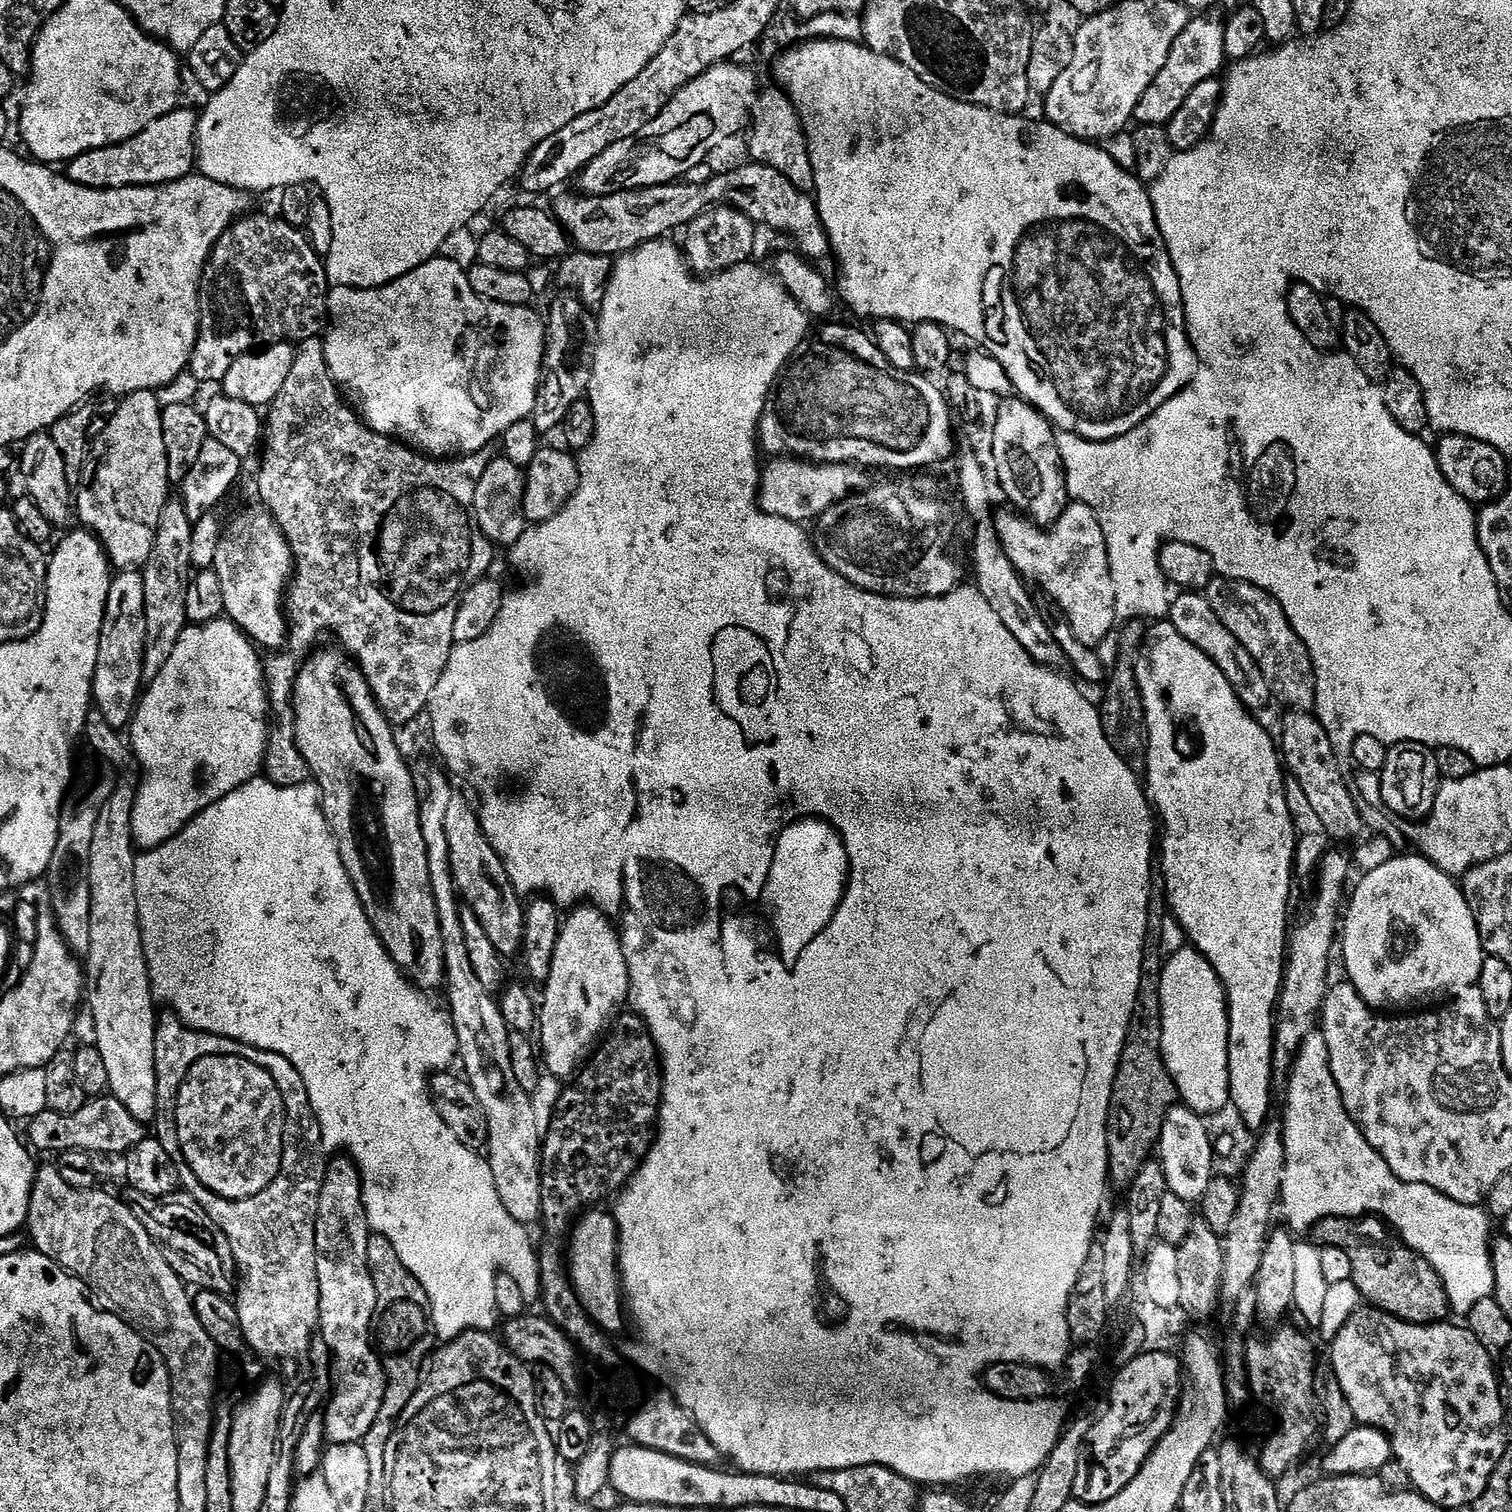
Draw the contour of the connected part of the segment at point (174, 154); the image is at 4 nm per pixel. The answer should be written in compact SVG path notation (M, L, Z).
M184 106L150 122L132 140L111 144L98 150L90 150L78 158L68 161L66 175L78 186L87 188L134 188L154 184L168 184L193 175L196 162L197 113Z

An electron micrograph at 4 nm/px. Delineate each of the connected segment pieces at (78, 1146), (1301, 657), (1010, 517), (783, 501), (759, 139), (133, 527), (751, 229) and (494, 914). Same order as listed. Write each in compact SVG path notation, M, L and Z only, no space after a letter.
M105 1094L99 1098L92 1098L85 1102L74 1114L58 1114L57 1112L45 1111L42 1114L32 1117L27 1121L28 1136L26 1140L29 1145L37 1153L52 1152L51 1154L59 1154L62 1152L87 1152L89 1154L97 1154L96 1152L109 1152L110 1155L127 1154L133 1146L138 1142L146 1139L145 1125L139 1124L130 1114L122 1102L118 1102L115 1096Z
M1214 578L1208 583L1206 595L1222 626L1246 646L1258 670L1262 670L1262 678L1266 678L1266 686L1270 686L1273 701L1277 705L1285 704L1283 707L1288 710L1311 713L1316 707L1316 675L1312 672L1312 659L1276 599L1261 588L1223 578Z
M1069 503L1068 509L1051 526L1041 526L1032 523L1029 517L1007 510L995 517L997 534L1001 546L1008 555L1017 574L1029 585L1044 588L1044 592L1064 611L1063 619L1074 630L1074 638L1088 648L1096 648L1117 627L1116 603L1114 602L1114 582L1110 578L1110 558L1106 550L1106 538L1102 534L1102 526L1085 504Z
M772 458L767 462L769 464L765 463L760 473L758 503L761 512L783 520L815 521L827 508L863 489L866 484L859 476L861 473L850 464L813 464L795 458Z
M775 90L769 96L761 95L750 108L750 128L752 124L752 137L748 140L748 152L753 161L757 164L765 164L785 176L791 184L804 190L812 182L812 163L808 153L808 141L804 139L804 130L800 126L800 119L792 107L791 101L783 91Z
M135 392L129 396L123 397L119 401L120 404L116 408L116 413L108 420L108 425L100 432L100 437L93 439L90 444L90 451L87 453L82 479L79 481L78 487L74 492L74 512L80 520L85 529L91 532L93 536L99 541L99 544L103 548L103 552L108 556L109 565L116 570L140 570L143 569L145 562L150 558L152 553L152 546L154 544L154 538L156 537L156 527L160 521L160 515L164 509L165 504L170 499L170 493L168 493L168 487L170 487L170 481L168 479L168 463L166 462L166 444L162 438L162 426L160 413L162 411L162 400L159 400L159 395L156 392Z
M717 206L709 208L698 218L688 223L683 233L682 255L691 271L703 278L715 276L717 272L725 272L739 264L747 264L753 259L752 251L756 248L757 225L752 223L746 214L736 208Z
M448 810L444 814L444 825L446 843L450 846L450 870L452 880L456 883L456 891L462 897L463 903L475 914L477 922L486 932L486 938L496 947L501 957L508 958L511 952L517 953L521 949L525 913L521 905L512 904L508 898L509 889L500 885L501 877L492 873L494 853L480 829L479 815L475 811L452 813L452 810Z

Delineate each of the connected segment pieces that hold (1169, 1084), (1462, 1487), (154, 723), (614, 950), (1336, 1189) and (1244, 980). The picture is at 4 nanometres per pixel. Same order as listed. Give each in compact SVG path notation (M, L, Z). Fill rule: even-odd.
M1145 951L1142 957L1142 975L1140 989L1134 1002L1132 1021L1128 1024L1128 1033L1124 1039L1124 1049L1112 1079L1112 1093L1108 1103L1108 1121L1106 1122L1106 1142L1108 1143L1108 1179L1111 1187L1127 1190L1132 1180L1138 1178L1140 1167L1149 1163L1151 1154L1159 1145L1164 1120L1171 1108L1177 1107L1178 1093L1174 1083L1164 1070L1160 1055L1160 970L1162 956L1159 951Z
M1361 1306L1350 1320L1338 1330L1338 1334L1330 1342L1332 1348L1332 1361L1330 1367L1336 1382L1344 1395L1344 1402L1347 1411L1352 1411L1352 1416L1357 1425L1376 1428L1380 1432L1385 1432L1389 1440L1392 1441L1393 1457L1404 1467L1404 1472L1408 1475L1408 1480L1413 1489L1420 1495L1426 1497L1430 1502L1434 1502L1441 1510L1448 1508L1465 1508L1471 1505L1471 1498L1476 1496L1480 1489L1484 1488L1488 1474L1492 1470L1492 1465L1499 1459L1501 1450L1499 1412L1500 1404L1497 1404L1496 1389L1492 1383L1492 1374L1489 1367L1493 1364L1494 1356L1489 1349L1485 1348L1483 1342L1472 1333L1471 1328L1452 1324L1453 1322L1441 1322L1439 1324L1407 1324L1398 1318L1394 1318L1385 1312L1379 1312L1377 1308L1371 1306Z
M221 618L211 620L205 624L193 624L185 627L177 638L173 653L162 666L161 672L150 680L143 689L136 705L136 711L132 713L130 721L130 733L132 732L132 744L130 740L130 752L136 755L138 763L144 767L144 777L136 788L136 800L132 804L132 843L137 849L147 850L157 848L177 836L182 829L189 824L198 813L206 810L214 802L218 802L226 794L234 789L241 788L247 780L257 775L258 769L263 765L264 753L267 751L270 735L270 705L268 702L268 690L265 688L264 667L262 658L258 653L257 645L253 644L231 620Z
M576 906L569 912L572 913L568 917L565 915L559 925L549 976L542 984L544 1001L540 1000L538 1004L538 1052L542 1057L543 1067L546 1072L548 1067L548 1076L552 1078L563 1078L562 1076L568 1075L571 1077L577 1071L578 1065L589 1055L588 1047L601 1039L600 1031L603 1030L604 1023L611 1018L616 1003L619 1000L623 1001L628 992L628 967L620 950L620 937L613 925L612 928L608 925L609 919L605 913L591 906Z
M1323 1035L1308 1036L1300 1045L1290 1071L1287 1073L1288 1097L1284 1100L1284 1177L1280 1179L1279 1203L1284 1204L1284 1216L1287 1227L1293 1233L1307 1233L1319 1220L1328 1216L1346 1216L1357 1218L1369 1212L1372 1216L1381 1216L1386 1223L1392 1224L1399 1239L1416 1252L1438 1274L1444 1283L1448 1295L1448 1307L1460 1318L1478 1306L1478 1302L1489 1299L1495 1293L1496 1279L1492 1270L1492 1224L1483 1207L1454 1202L1446 1194L1421 1184L1407 1184L1400 1180L1386 1166L1384 1159L1375 1152L1360 1133L1360 1127L1350 1118L1344 1109L1338 1086L1330 1070L1328 1047Z
M1156 622L1149 627L1148 633L1144 636L1144 643L1140 646L1140 655L1136 657L1136 681L1138 682L1138 690L1140 691L1140 703L1142 705L1142 724L1146 729L1146 765L1148 764L1148 784L1146 780L1146 795L1150 801L1151 807L1154 809L1155 815L1164 823L1164 857L1159 857L1158 868L1164 871L1164 892L1168 895L1167 911L1182 926L1187 943L1200 952L1210 962L1210 966L1214 966L1214 970L1218 974L1218 978L1224 987L1224 996L1228 999L1228 1098L1231 1107L1236 1107L1236 1112L1240 1115L1240 1120L1248 1128L1256 1128L1260 1130L1269 1123L1268 1111L1272 1108L1272 1076L1274 1077L1274 1065L1272 1063L1272 1054L1274 1051L1274 1033L1276 1031L1276 1022L1278 1016L1278 1001L1280 998L1280 988L1284 984L1284 966L1286 963L1286 953L1288 950L1288 937L1290 935L1290 923L1288 924L1288 899L1292 896L1292 884L1294 885L1294 865L1296 862L1296 827L1292 825L1292 815L1286 806L1286 794L1284 793L1284 782L1286 779L1285 769L1282 767L1282 757L1278 751L1277 741L1259 724L1257 717L1249 712L1244 704L1234 694L1234 690L1230 686L1230 682L1226 682L1226 674L1222 674L1222 670L1218 670L1218 666L1214 666L1214 662L1210 658L1206 658L1206 654L1202 654L1202 650L1198 650L1198 646L1194 646L1190 642L1186 642L1186 638L1182 638L1182 634L1178 634L1178 630L1174 630L1171 622Z

